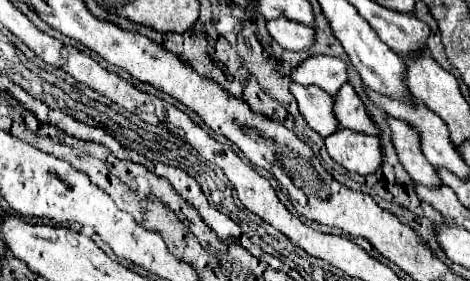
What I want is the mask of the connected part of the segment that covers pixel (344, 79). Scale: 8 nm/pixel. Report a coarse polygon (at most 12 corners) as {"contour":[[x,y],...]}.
{"contour":[[308,57],[294,83],[322,87],[336,95],[348,83],[342,59]]}

